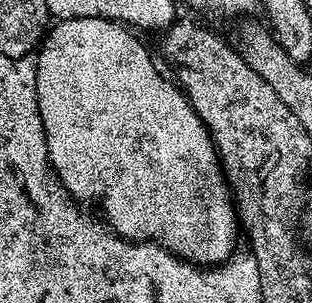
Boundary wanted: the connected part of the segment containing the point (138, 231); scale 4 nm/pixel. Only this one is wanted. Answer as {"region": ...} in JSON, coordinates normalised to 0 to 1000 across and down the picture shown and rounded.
{"region":[[[333,53],[189,66],[154,96],[144,129],[125,149],[128,168],[115,175],[115,188],[119,333],[125,337],[125,376],[138,389],[144,419],[157,551],[170,558],[183,591],[221,630],[221,644],[237,660],[269,667],[276,677],[314,673],[327,700],[321,710],[337,736],[397,792],[471,792],[510,805],[535,828],[580,848],[583,858],[635,878],[718,871],[753,832],[747,802],[760,792],[760,766],[766,779],[766,716],[734,597],[715,564],[715,541],[696,512],[696,485],[683,475],[670,426],[644,399],[638,376],[606,347],[606,330],[593,320],[590,304],[538,248],[529,254],[490,215],[474,165],[413,106],[423,102],[410,89],[343,66]]]}

